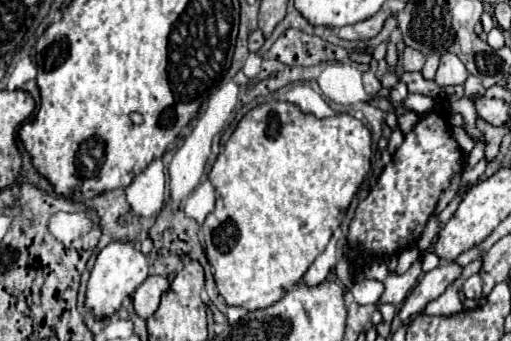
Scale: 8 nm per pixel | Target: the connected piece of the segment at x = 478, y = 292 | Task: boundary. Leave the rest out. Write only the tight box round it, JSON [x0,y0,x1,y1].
[462,274,482,300]

